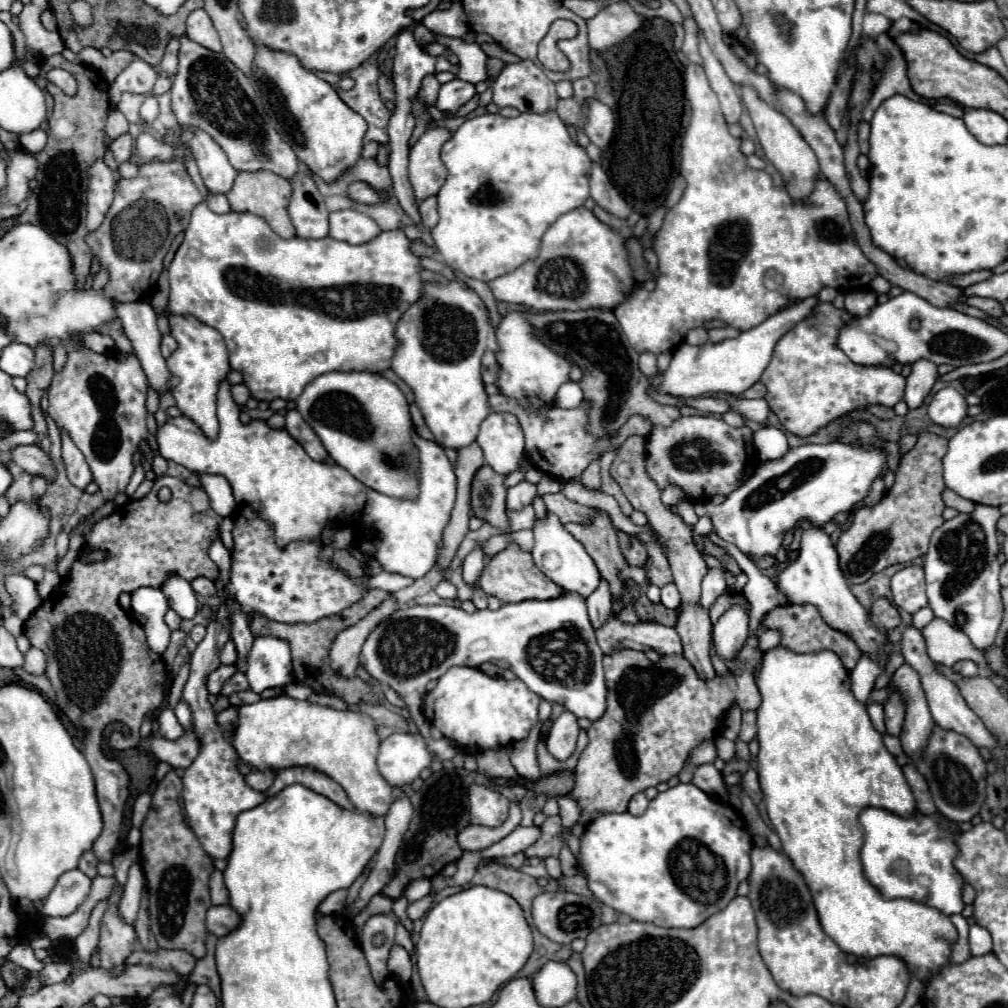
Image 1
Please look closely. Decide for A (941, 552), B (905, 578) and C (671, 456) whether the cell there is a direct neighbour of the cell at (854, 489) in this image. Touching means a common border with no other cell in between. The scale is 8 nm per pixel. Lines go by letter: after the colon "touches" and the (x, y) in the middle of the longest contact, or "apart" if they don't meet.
A: apart
B: apart
C: touches (742, 482)

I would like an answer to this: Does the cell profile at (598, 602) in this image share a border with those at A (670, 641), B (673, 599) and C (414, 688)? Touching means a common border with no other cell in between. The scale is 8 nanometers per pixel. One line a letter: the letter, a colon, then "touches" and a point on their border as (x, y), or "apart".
A: touches (605, 623)
B: apart
C: touches (588, 614)

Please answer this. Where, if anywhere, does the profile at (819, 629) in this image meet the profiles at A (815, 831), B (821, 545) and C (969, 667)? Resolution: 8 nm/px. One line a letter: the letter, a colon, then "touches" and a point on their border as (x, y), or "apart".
A: touches (816, 652)
B: touches (829, 625)
C: apart

